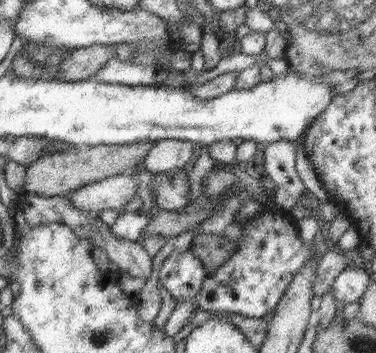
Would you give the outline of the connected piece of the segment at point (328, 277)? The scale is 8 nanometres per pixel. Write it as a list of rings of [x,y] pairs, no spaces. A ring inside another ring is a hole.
[[[329,250],[318,255],[318,259],[317,276],[312,287],[313,297],[322,297],[330,292],[336,276],[348,267],[348,259],[340,250]]]

